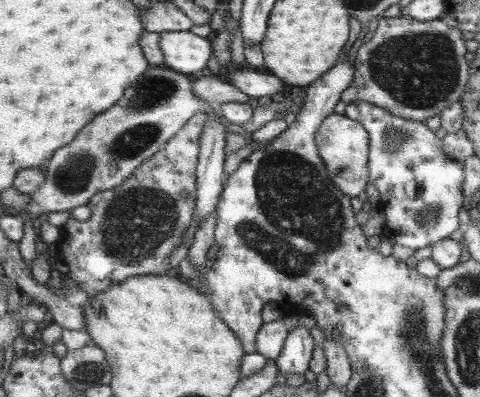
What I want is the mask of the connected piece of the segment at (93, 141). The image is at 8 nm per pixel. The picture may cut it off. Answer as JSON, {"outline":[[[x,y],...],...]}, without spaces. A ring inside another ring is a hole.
{"outline":[[[150,65],[136,83],[132,83],[126,90],[125,95],[112,107],[98,115],[89,126],[86,126],[73,143],[60,148],[53,159],[49,162],[46,183],[40,186],[36,193],[32,194],[30,203],[26,205],[22,215],[24,218],[24,238],[18,242],[20,254],[31,268],[40,245],[36,239],[36,231],[33,229],[34,220],[45,212],[69,212],[72,208],[88,205],[90,200],[100,192],[117,188],[125,183],[146,160],[152,159],[158,152],[165,149],[182,129],[189,124],[198,112],[207,115],[217,114],[220,111],[200,95],[195,93],[195,82],[188,78],[187,74],[170,69],[168,66],[159,67]]]}

